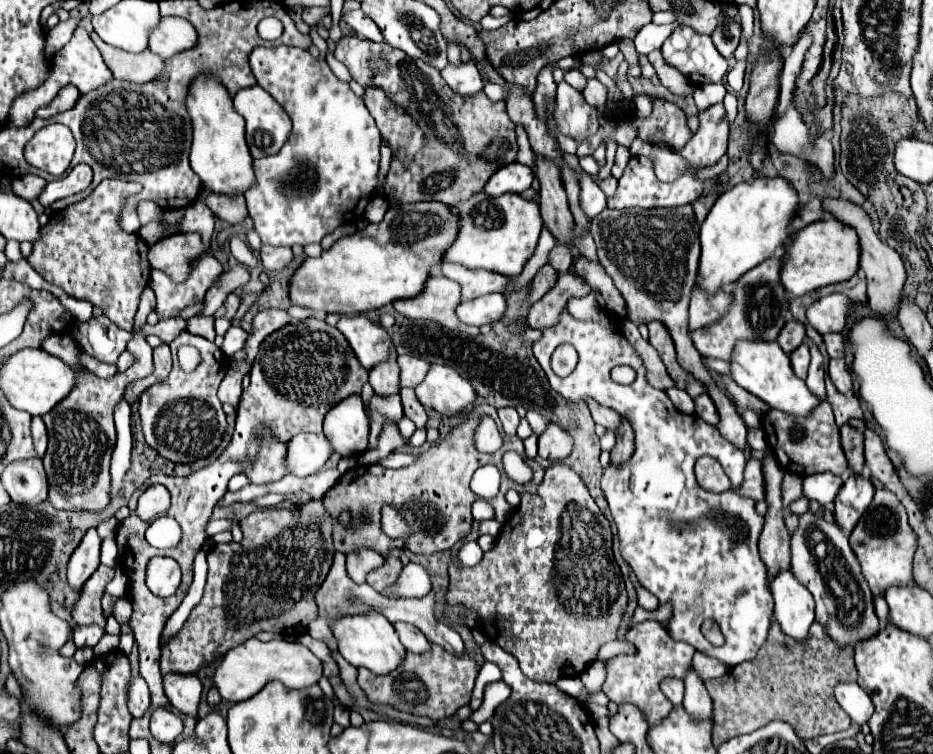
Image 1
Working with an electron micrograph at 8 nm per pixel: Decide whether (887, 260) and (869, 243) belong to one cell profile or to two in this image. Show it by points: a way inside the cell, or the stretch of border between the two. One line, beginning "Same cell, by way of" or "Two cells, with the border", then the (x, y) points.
Same cell, by way of (877, 254)

